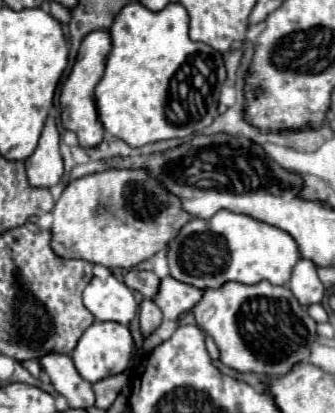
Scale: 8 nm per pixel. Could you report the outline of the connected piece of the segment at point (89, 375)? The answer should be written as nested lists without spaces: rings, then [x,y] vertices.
[[[95,321],[79,339],[75,351],[73,351],[73,363],[79,371],[79,375],[89,381],[89,383],[97,383],[109,375],[117,375],[123,373],[129,365],[133,353],[133,337],[129,333],[127,325],[121,323],[113,323],[113,321]]]

